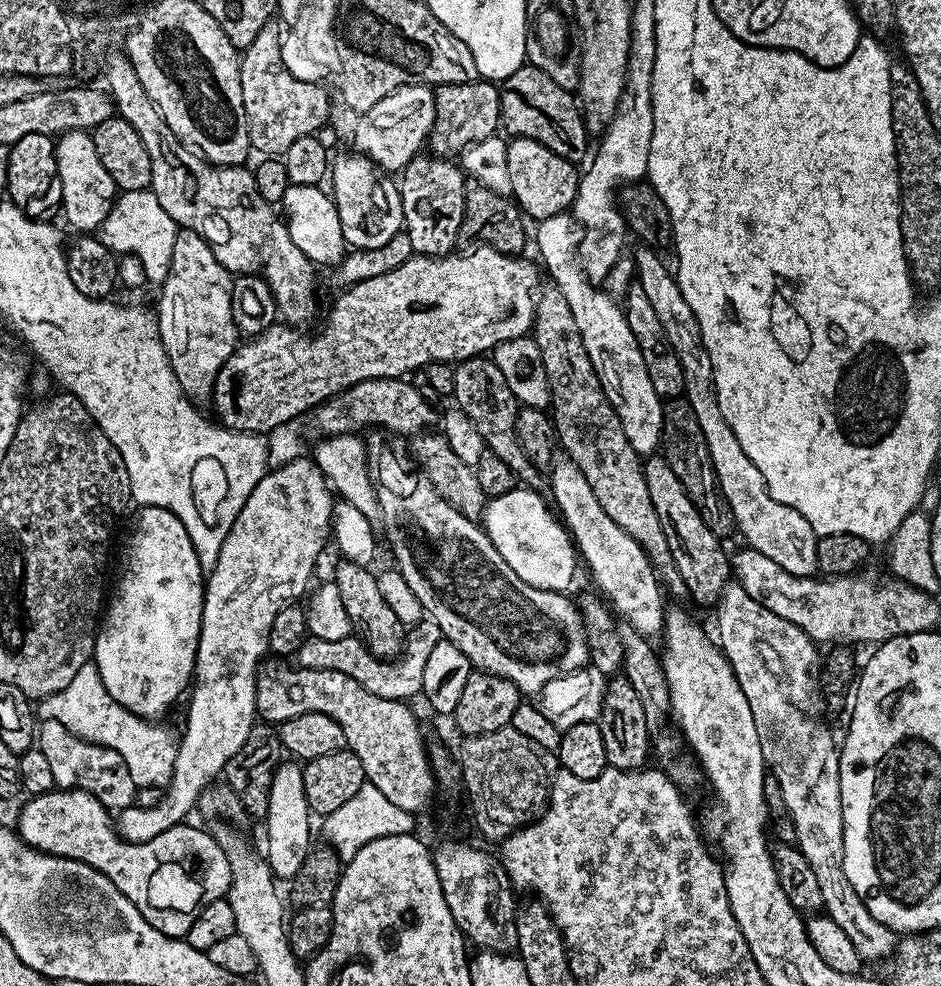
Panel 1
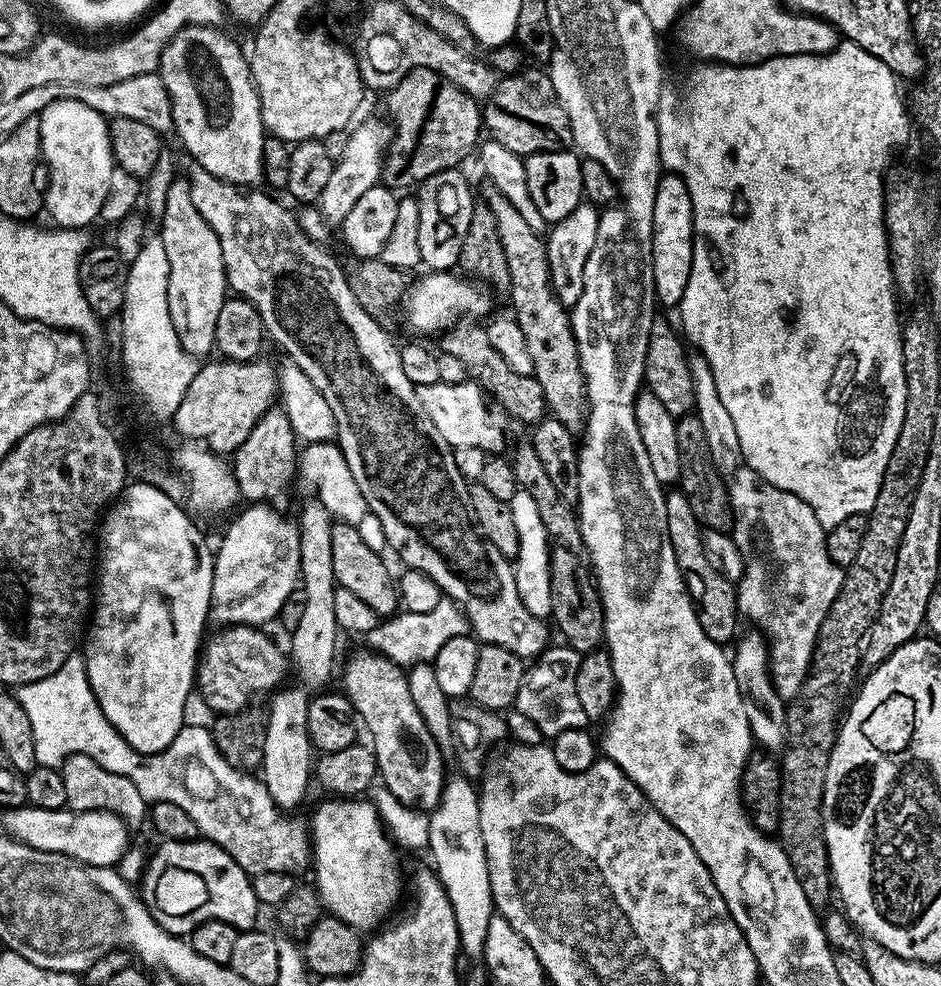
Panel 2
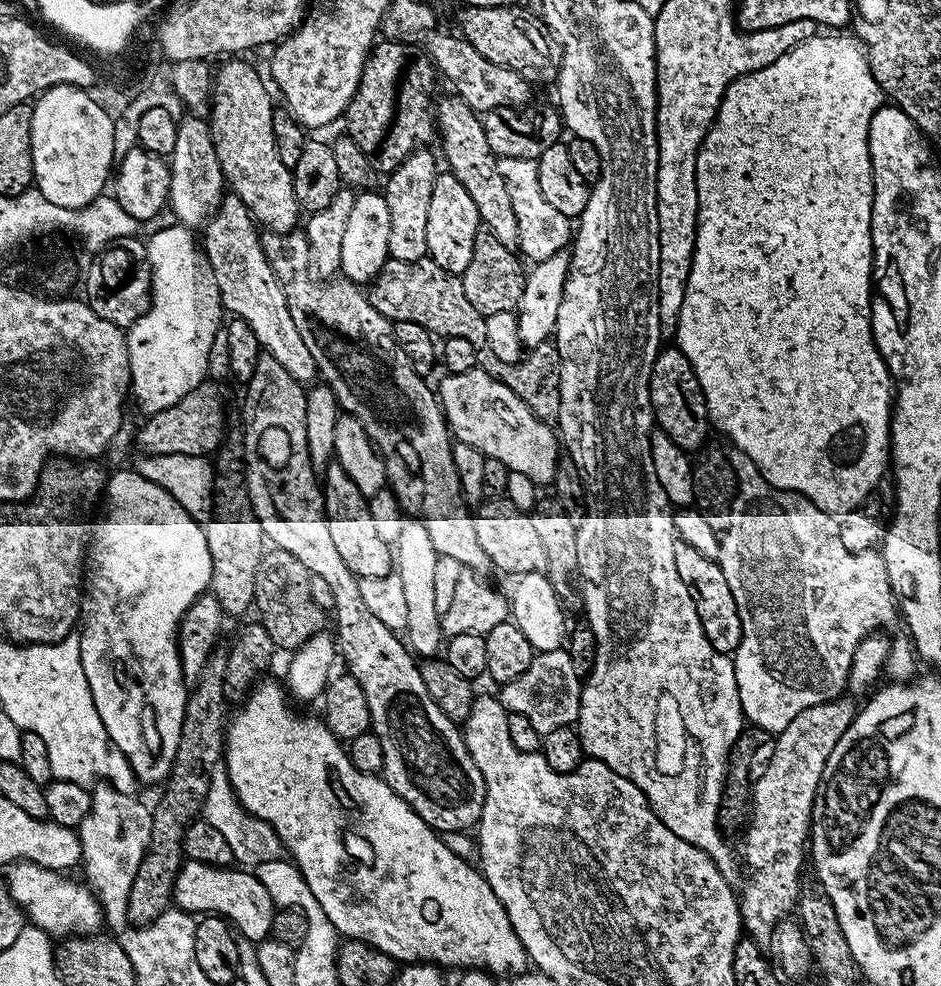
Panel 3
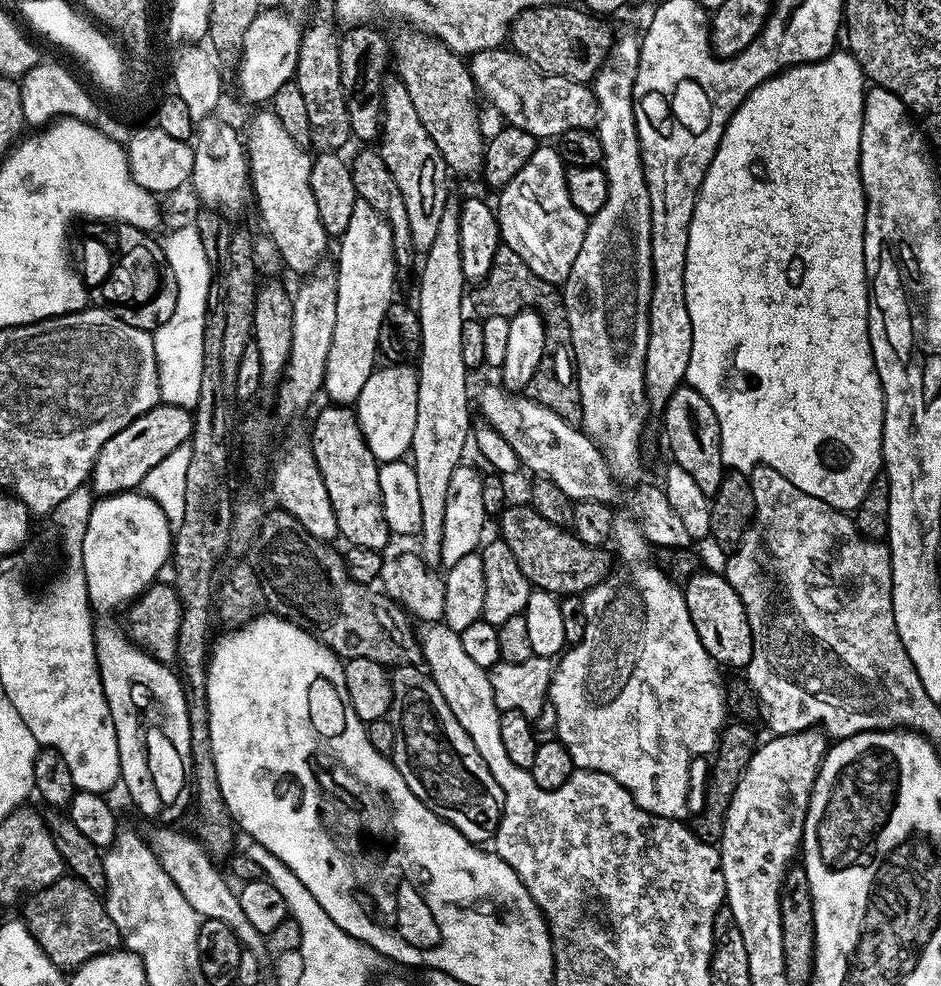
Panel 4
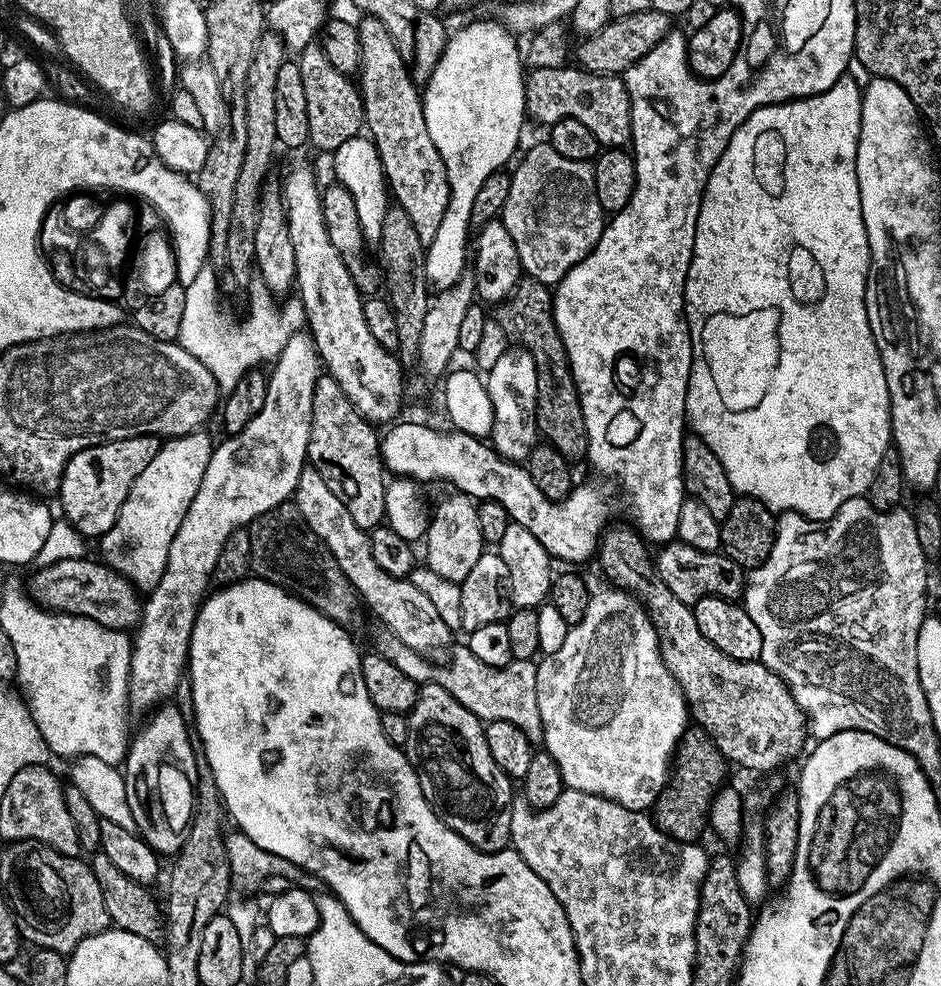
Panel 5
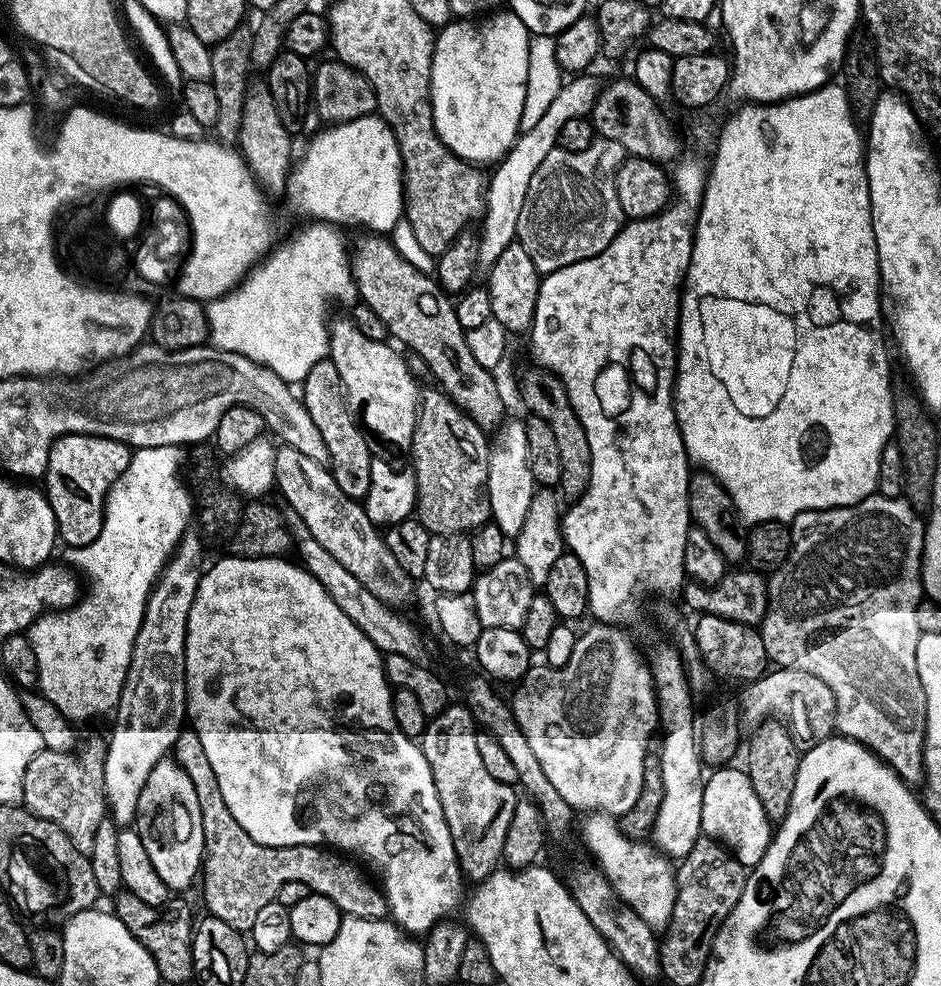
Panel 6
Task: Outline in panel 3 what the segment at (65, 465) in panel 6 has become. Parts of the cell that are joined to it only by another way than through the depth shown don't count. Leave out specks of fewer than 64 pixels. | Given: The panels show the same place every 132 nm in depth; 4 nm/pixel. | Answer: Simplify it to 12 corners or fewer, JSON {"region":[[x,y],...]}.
{"region":[[203,382],[139,425],[149,456],[211,457],[225,435],[220,392]]}

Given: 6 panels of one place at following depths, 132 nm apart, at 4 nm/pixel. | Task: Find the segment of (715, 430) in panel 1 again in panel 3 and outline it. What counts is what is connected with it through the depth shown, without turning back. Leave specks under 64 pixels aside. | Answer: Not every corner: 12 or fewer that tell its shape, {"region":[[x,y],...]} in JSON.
{"region":[[742,451],[718,563],[744,719],[845,695],[897,623],[879,551]]}

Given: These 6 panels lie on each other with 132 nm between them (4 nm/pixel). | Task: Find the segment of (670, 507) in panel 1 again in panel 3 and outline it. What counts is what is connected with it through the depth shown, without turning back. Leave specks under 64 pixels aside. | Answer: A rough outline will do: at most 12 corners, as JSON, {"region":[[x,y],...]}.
{"region":[[677,539],[674,566],[710,646],[736,653],[742,638],[719,563]]}

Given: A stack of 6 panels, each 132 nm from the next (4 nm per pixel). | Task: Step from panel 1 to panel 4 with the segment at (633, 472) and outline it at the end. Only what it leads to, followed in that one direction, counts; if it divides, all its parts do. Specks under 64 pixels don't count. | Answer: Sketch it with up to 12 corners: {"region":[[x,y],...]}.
{"region":[[419,30],[390,40],[394,72],[449,173],[479,177],[472,69]]}

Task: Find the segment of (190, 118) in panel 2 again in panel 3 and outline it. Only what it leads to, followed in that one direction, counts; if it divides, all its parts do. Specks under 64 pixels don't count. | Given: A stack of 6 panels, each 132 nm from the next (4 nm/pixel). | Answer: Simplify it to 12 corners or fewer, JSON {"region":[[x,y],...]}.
{"region":[[225,59],[210,100],[227,187],[269,233],[301,223],[272,96]]}

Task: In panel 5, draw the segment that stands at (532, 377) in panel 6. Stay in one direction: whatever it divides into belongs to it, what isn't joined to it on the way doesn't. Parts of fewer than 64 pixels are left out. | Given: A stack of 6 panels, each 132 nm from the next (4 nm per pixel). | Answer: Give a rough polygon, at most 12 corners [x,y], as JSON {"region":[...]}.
{"region":[[522,278],[494,318],[538,370],[536,427],[588,455],[549,285]]}

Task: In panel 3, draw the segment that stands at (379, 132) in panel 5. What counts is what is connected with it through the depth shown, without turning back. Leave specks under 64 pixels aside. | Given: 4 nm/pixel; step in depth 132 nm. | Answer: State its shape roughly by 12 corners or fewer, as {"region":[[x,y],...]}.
{"region":[[417,150],[382,188],[391,259],[428,256],[426,218],[438,175]]}

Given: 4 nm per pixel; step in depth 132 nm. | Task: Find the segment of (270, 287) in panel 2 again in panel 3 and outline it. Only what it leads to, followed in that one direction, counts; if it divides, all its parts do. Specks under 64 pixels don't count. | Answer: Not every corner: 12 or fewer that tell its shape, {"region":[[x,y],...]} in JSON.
{"region":[[303,231],[262,251],[337,405],[437,557],[487,569],[437,393]]}

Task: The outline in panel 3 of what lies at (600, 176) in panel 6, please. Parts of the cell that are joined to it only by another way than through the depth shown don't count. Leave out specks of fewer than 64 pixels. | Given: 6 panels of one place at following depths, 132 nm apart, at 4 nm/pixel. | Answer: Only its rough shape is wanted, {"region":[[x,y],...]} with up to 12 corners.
{"region":[[499,158],[519,251],[529,261],[565,251],[573,221],[538,186],[534,160]]}

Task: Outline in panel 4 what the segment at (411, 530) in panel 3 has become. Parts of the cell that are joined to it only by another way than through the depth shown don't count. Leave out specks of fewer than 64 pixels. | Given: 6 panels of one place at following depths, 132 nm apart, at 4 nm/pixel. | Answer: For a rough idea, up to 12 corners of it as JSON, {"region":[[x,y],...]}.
{"region":[[445,207],[420,272],[418,552],[440,564],[450,474],[468,444],[466,281]]}

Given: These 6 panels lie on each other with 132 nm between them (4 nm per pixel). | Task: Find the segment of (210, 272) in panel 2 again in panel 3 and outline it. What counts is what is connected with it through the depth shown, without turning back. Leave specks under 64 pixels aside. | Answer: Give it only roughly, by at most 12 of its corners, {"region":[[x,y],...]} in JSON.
{"region":[[207,119],[177,123],[167,203],[201,227],[226,192]]}

